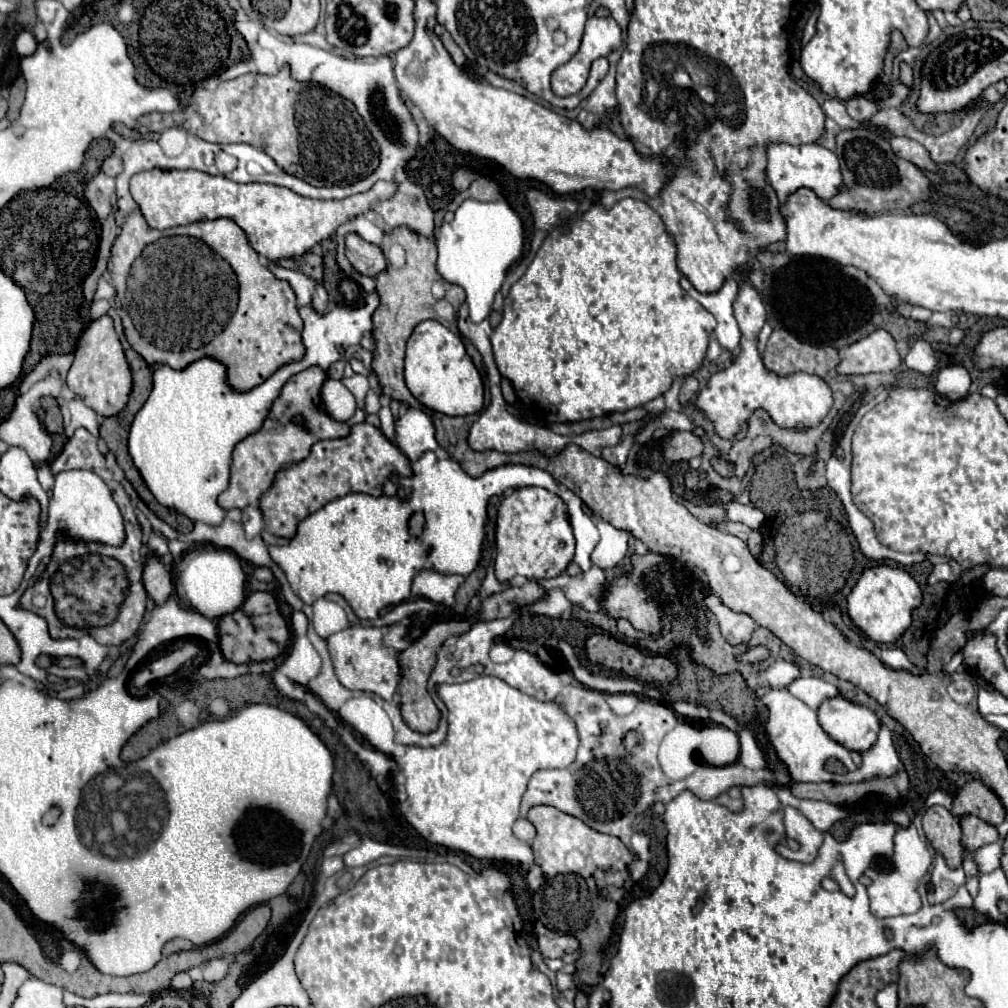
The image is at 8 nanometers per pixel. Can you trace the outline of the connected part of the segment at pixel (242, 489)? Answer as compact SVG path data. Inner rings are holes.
M310 367L298 375L294 375L282 389L280 397L274 401L274 407L270 415L266 417L262 429L254 435L248 435L242 439L232 455L232 467L230 467L230 487L218 497L218 505L222 509L244 509L248 505L256 505L258 499L272 487L272 481L276 473L292 463L302 461L308 457L312 445L316 441L324 439L336 439L346 437L350 433L348 423L340 423L332 419L326 409L322 407L320 399L320 387L326 381L326 371L320 367ZM294 415L304 415L306 427L298 427L292 423Z

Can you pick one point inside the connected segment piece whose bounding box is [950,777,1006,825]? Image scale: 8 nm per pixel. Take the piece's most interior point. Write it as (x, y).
(974, 798)

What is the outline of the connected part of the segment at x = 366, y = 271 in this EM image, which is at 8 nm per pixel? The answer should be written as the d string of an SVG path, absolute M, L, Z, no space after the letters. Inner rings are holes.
M348 233L346 237L346 257L356 273L366 277L376 277L386 269L386 259L380 247L364 241L358 233Z

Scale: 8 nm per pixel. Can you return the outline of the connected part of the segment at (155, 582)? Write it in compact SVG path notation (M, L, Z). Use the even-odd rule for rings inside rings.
M146 555L144 565L144 585L156 605L164 605L172 595L172 579L166 571L164 563L160 563L154 555Z

